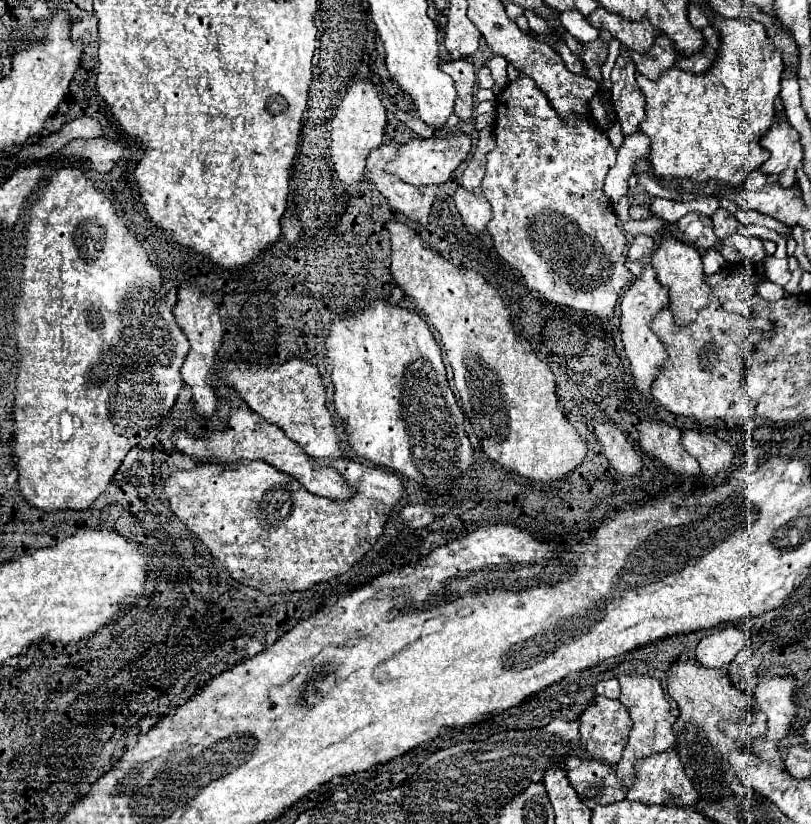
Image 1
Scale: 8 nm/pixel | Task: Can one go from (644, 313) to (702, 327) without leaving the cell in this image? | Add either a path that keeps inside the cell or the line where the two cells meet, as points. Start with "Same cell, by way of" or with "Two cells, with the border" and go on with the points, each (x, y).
Two cells, with the border (667, 360), (669, 359), (667, 349), (659, 340), (657, 334), (651, 330), (650, 325), (655, 316), (660, 314), (663, 308), (668, 307)

